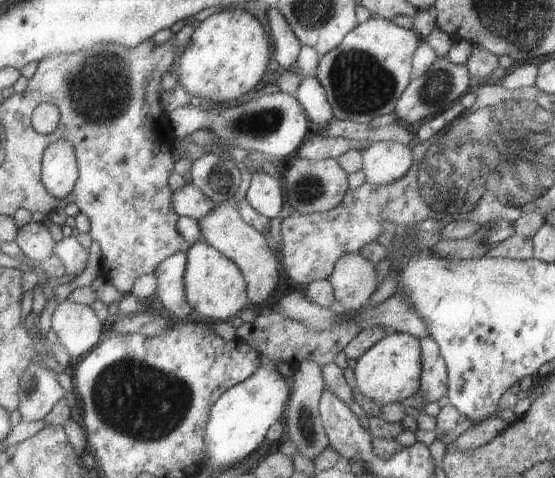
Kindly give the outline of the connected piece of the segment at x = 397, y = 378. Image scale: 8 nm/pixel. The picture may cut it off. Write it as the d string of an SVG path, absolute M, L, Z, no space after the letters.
M389 333L359 357L354 375L356 389L366 400L372 400L380 406L401 402L402 399L415 395L419 391L419 381L422 380L422 349L419 339L407 333Z

